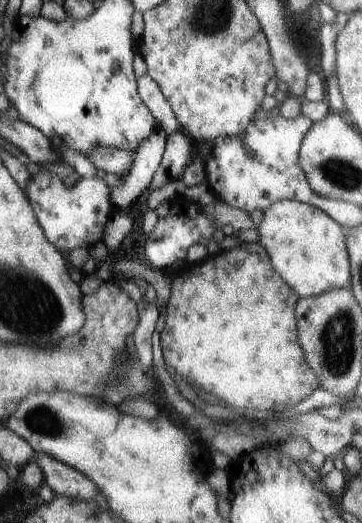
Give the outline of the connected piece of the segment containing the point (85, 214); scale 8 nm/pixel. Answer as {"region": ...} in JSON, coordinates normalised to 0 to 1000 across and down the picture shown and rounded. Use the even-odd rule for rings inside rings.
{"region":[[[102,323],[77,350],[75,369],[94,384],[94,400],[105,400],[105,419],[138,449],[138,461],[149,461],[149,468],[160,468],[160,476],[171,480],[204,480],[215,472],[251,478],[271,465],[287,465],[293,438],[326,403],[315,392],[312,359],[268,337],[232,338],[193,359],[177,354],[177,342],[160,335],[124,333]]]}

